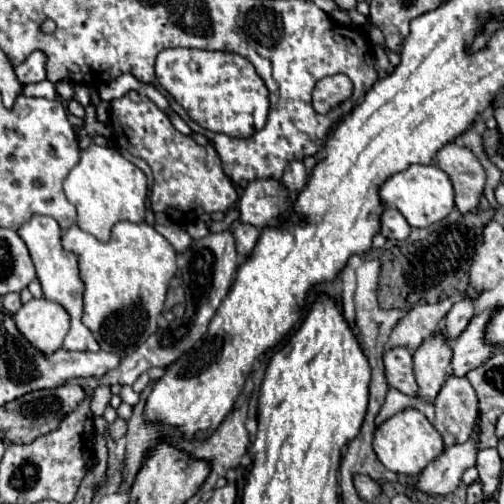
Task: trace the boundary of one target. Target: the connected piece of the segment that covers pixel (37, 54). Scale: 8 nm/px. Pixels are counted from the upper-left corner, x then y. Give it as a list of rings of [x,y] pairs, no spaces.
[[[33,51],[21,65],[15,67],[15,73],[23,85],[27,83],[37,83],[45,79],[45,53],[43,51]]]

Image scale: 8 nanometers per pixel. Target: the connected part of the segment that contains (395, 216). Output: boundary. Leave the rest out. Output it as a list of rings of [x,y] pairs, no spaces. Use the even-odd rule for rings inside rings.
[[[387,207],[383,213],[381,213],[381,235],[387,237],[387,239],[407,239],[411,227],[409,223],[405,221],[405,217],[393,209],[393,207]]]

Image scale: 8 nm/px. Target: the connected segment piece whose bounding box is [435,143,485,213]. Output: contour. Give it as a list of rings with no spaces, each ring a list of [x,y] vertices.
[[[447,143],[437,153],[435,163],[451,177],[457,209],[461,213],[475,209],[485,185],[485,171],[477,157],[467,147]]]

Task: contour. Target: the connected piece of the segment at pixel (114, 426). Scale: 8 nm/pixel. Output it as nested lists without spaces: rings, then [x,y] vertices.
[[[117,417],[117,419],[109,425],[109,433],[111,433],[113,439],[121,439],[121,437],[127,433],[127,421],[121,419],[121,417]]]

